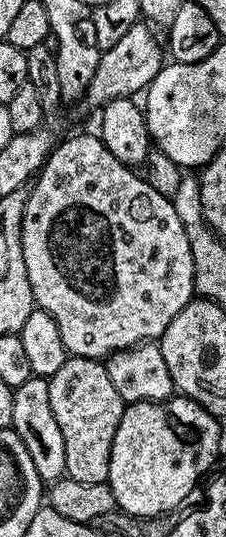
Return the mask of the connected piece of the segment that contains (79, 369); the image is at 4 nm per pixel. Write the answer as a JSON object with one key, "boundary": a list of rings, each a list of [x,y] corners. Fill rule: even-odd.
{"boundary":[[[67,356],[64,367],[48,380],[52,415],[56,415],[60,435],[64,435],[65,476],[80,483],[109,482],[112,439],[116,439],[116,427],[120,427],[127,402],[120,399],[112,379],[108,379],[105,364],[93,357]]]}

